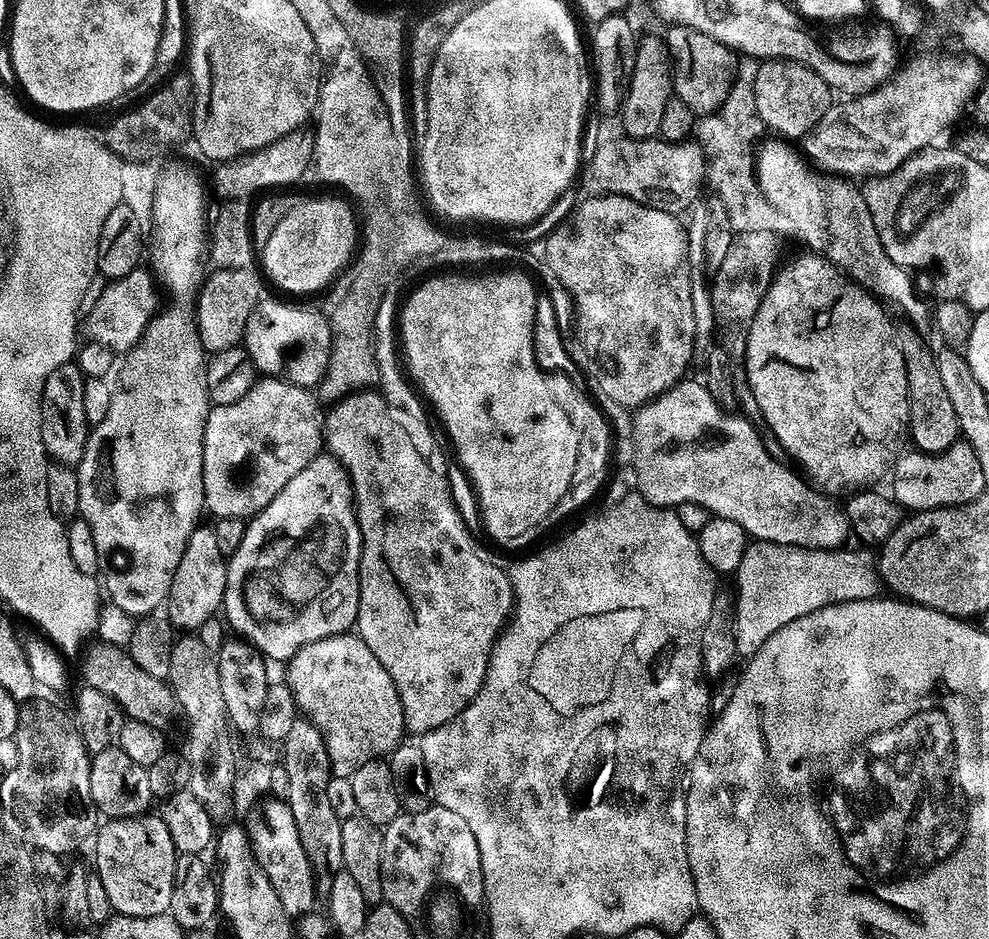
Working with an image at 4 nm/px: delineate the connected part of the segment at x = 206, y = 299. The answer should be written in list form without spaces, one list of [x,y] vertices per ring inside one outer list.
[[[255,267],[246,269],[215,269],[213,276],[203,281],[198,289],[200,297],[196,300],[196,329],[202,338],[205,353],[221,352],[241,347],[246,330],[246,322],[250,322],[250,314],[254,314],[256,305],[262,299],[260,280],[262,276]]]

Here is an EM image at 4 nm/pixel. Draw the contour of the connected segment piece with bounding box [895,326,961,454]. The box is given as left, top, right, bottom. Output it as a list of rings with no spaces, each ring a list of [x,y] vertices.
[[[910,326],[895,333],[896,345],[906,366],[908,383],[908,434],[915,451],[939,454],[961,439],[958,426],[958,414],[954,414],[954,405],[950,402],[946,390],[942,387],[942,378],[938,378],[938,366],[934,366],[932,352],[924,345],[919,332]]]

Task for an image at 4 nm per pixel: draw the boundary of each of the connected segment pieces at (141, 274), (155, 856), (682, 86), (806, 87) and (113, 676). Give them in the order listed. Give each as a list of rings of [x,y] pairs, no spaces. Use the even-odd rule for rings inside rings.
[[[141,266],[126,274],[126,278],[107,281],[94,310],[86,317],[88,336],[93,341],[105,344],[116,354],[127,354],[131,351],[139,343],[153,317],[157,315],[156,284],[146,268]]]
[[[159,814],[131,816],[125,820],[105,819],[95,833],[96,872],[104,887],[104,896],[121,916],[163,916],[170,906],[170,894],[174,894],[176,857],[174,838],[166,830]]]
[[[674,24],[667,31],[666,43],[672,59],[672,91],[675,99],[686,102],[686,106],[690,106],[697,117],[717,113],[728,92],[734,88],[732,75],[736,72],[737,57],[732,49],[710,38],[710,34],[702,34],[702,30]]]
[[[765,60],[757,68],[760,69],[757,70],[756,77],[750,80],[754,92],[754,105],[757,106],[757,116],[769,133],[785,141],[796,142],[807,135],[834,103],[834,93],[828,83],[804,64],[793,60]]]
[[[96,642],[96,645],[90,648],[83,653],[83,656],[85,655],[83,683],[114,698],[114,702],[118,702],[127,719],[167,729],[168,723],[178,716],[176,696],[172,693],[168,681],[154,678],[154,674],[146,674],[146,670],[142,670],[142,666],[138,666],[138,662],[134,662],[134,658],[125,649],[115,648],[113,644],[103,642]]]

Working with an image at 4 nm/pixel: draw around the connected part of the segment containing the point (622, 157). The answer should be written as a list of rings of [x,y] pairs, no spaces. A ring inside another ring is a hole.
[[[623,134],[617,137],[617,140],[601,139],[587,157],[578,180],[578,184],[584,187],[583,195],[625,196],[654,210],[684,214],[695,202],[700,183],[704,184],[706,180],[706,155],[700,144],[671,144],[669,140],[659,138],[631,140]]]

